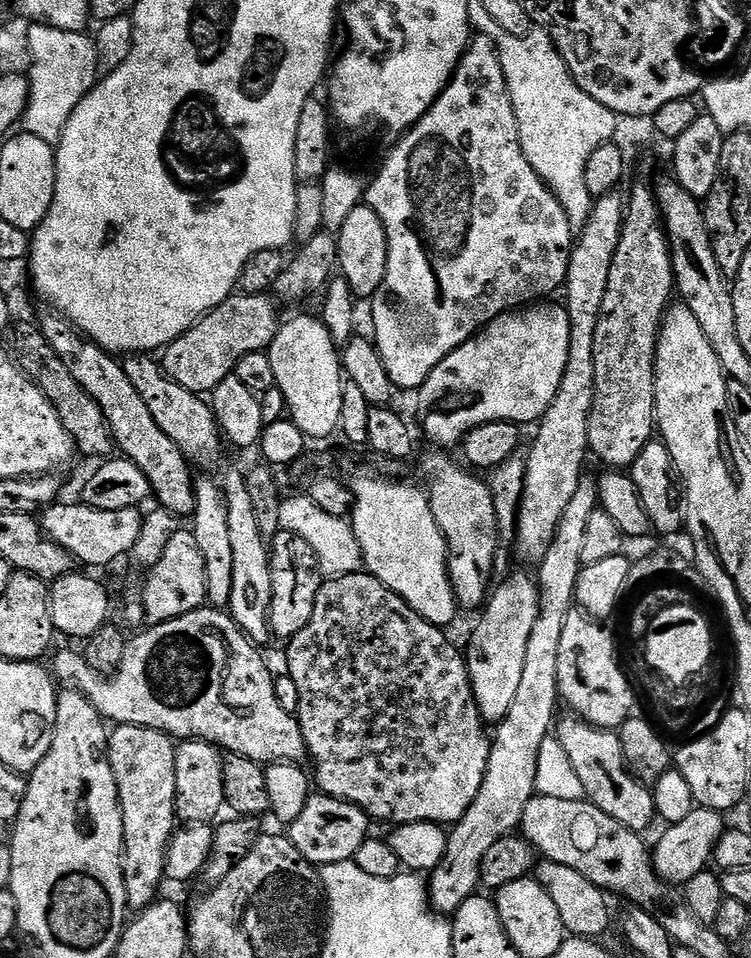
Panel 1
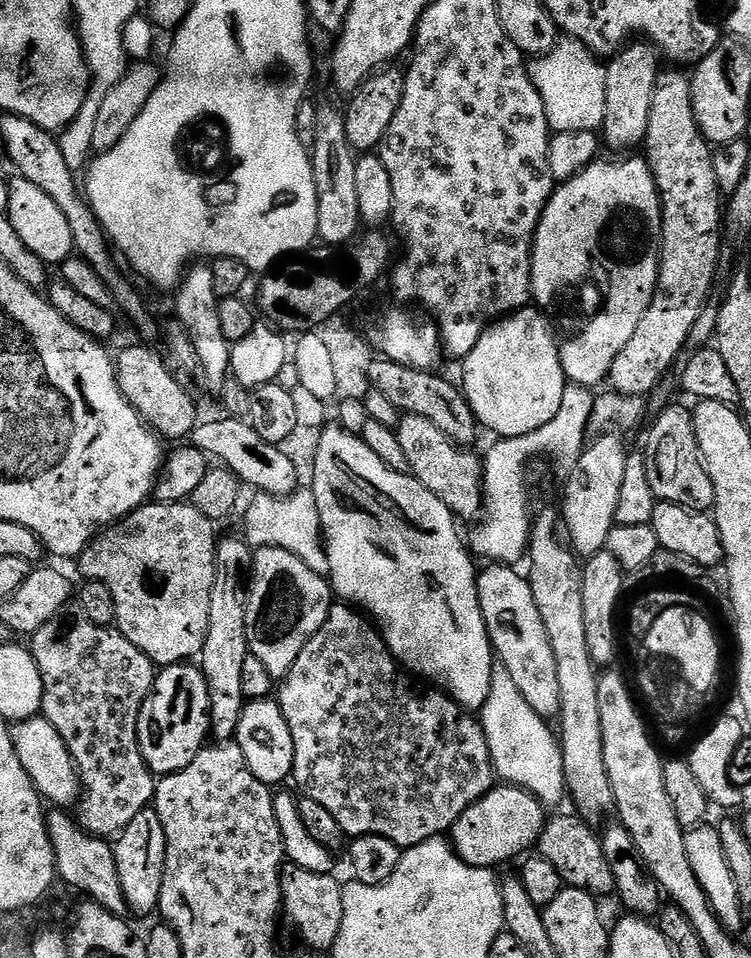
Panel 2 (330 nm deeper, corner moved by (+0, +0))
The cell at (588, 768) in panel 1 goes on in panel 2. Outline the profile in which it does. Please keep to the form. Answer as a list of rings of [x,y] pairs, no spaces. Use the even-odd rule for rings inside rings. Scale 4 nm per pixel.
[[[489,563],[479,569],[476,578],[476,594],[480,599],[482,618],[488,631],[488,640],[492,643],[495,659],[514,678],[514,683],[530,702],[530,706],[539,716],[552,718],[559,713],[560,695],[558,694],[558,670],[554,662],[554,650],[550,650],[550,638],[546,638],[546,626],[542,626],[542,614],[538,614],[538,606],[534,606],[532,587],[523,575],[516,573],[515,567],[506,564]]]

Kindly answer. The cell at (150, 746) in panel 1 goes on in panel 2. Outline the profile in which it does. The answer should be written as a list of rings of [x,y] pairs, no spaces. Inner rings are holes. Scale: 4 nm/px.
[[[192,662],[161,667],[156,673],[156,681],[152,684],[152,692],[146,698],[146,702],[138,714],[136,737],[146,766],[157,777],[174,774],[178,770],[190,766],[190,762],[194,762],[194,758],[200,753],[201,748],[205,747],[209,736],[208,683],[203,672]]]

